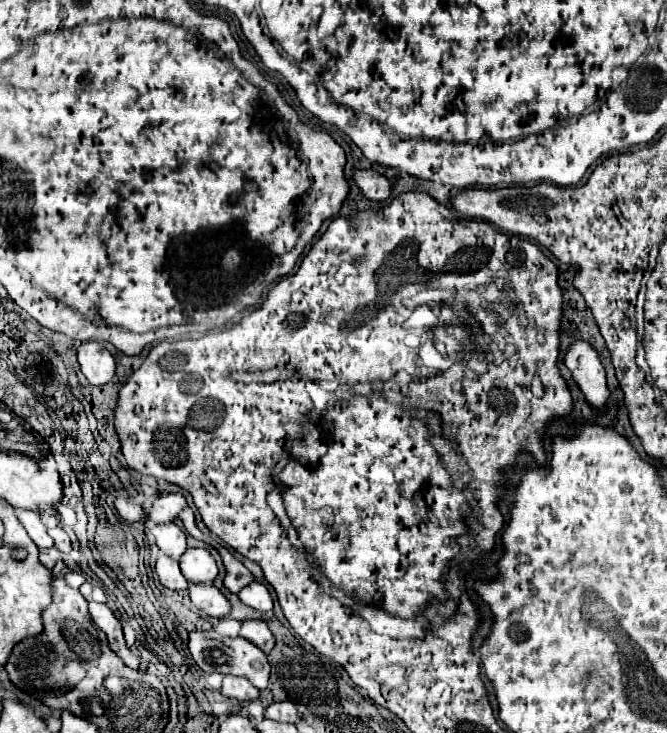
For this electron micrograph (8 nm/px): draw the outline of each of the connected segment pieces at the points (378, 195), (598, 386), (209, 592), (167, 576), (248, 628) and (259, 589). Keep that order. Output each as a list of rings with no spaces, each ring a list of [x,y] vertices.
[[[359,169],[353,173],[353,179],[357,187],[365,193],[367,199],[373,201],[385,201],[391,195],[391,183],[385,175],[373,171],[373,169]]]
[[[573,339],[565,353],[565,365],[573,373],[573,379],[585,393],[587,401],[595,407],[605,405],[609,391],[605,383],[605,369],[595,347],[583,339]]]
[[[201,583],[201,585],[193,585],[189,589],[189,597],[193,601],[193,605],[201,611],[205,611],[207,615],[213,617],[225,617],[231,613],[231,603],[225,597],[223,591],[219,591],[213,583]]]
[[[161,555],[155,563],[155,571],[159,575],[159,581],[169,589],[189,589],[187,579],[181,575],[179,563],[175,559],[169,559],[167,555]]]
[[[253,619],[243,621],[239,635],[245,637],[245,639],[249,639],[251,643],[255,643],[265,653],[269,653],[275,647],[275,637],[269,631],[269,627],[267,627],[265,621],[253,621]]]
[[[253,581],[253,583],[249,583],[247,587],[243,587],[243,589],[239,591],[239,599],[241,599],[245,605],[257,609],[257,611],[271,611],[271,609],[273,609],[273,597],[271,597],[271,593],[269,593],[269,589],[267,589],[263,583],[259,583],[259,581]]]

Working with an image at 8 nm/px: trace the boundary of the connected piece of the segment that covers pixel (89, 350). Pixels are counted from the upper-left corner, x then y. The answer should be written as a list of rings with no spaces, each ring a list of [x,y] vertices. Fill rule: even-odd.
[[[97,341],[83,343],[79,347],[79,365],[81,373],[87,377],[91,385],[105,385],[115,375],[113,355]]]

